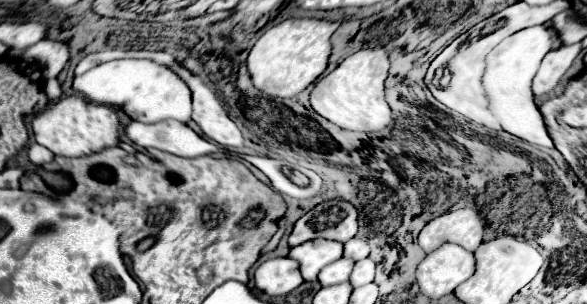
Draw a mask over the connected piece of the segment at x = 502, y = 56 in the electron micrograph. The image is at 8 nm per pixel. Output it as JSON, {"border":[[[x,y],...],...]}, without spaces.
{"border":[[[530,26],[524,30],[518,30],[516,34],[502,40],[488,56],[486,56],[486,68],[482,74],[482,88],[488,100],[490,112],[500,120],[502,130],[508,134],[524,140],[526,144],[538,146],[538,148],[552,148],[552,140],[546,132],[542,114],[534,102],[532,94],[532,78],[542,62],[542,58],[552,48],[552,36],[546,26]]]}

